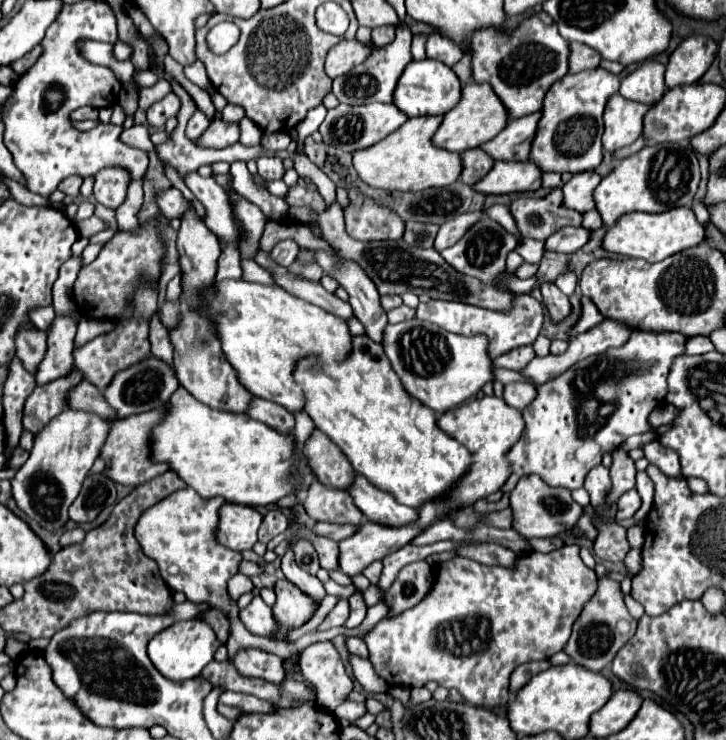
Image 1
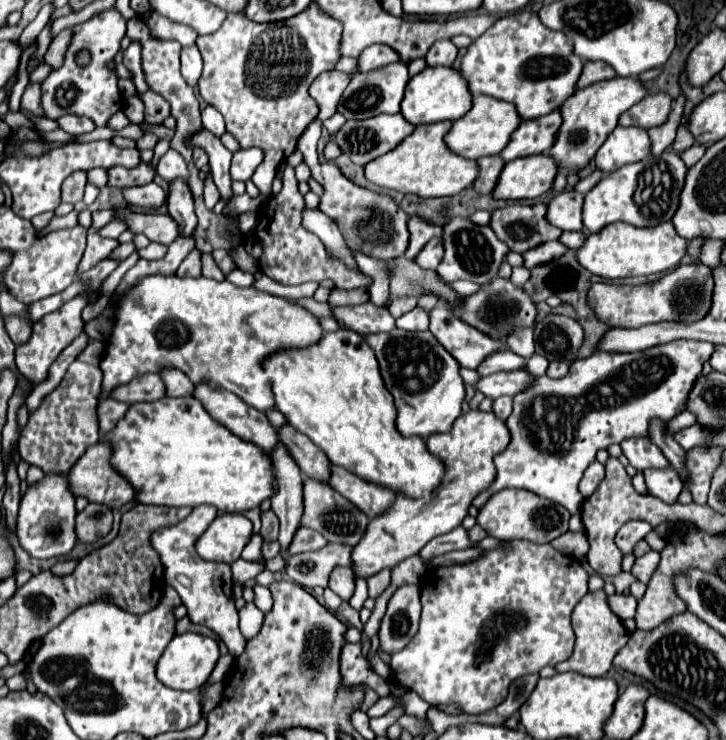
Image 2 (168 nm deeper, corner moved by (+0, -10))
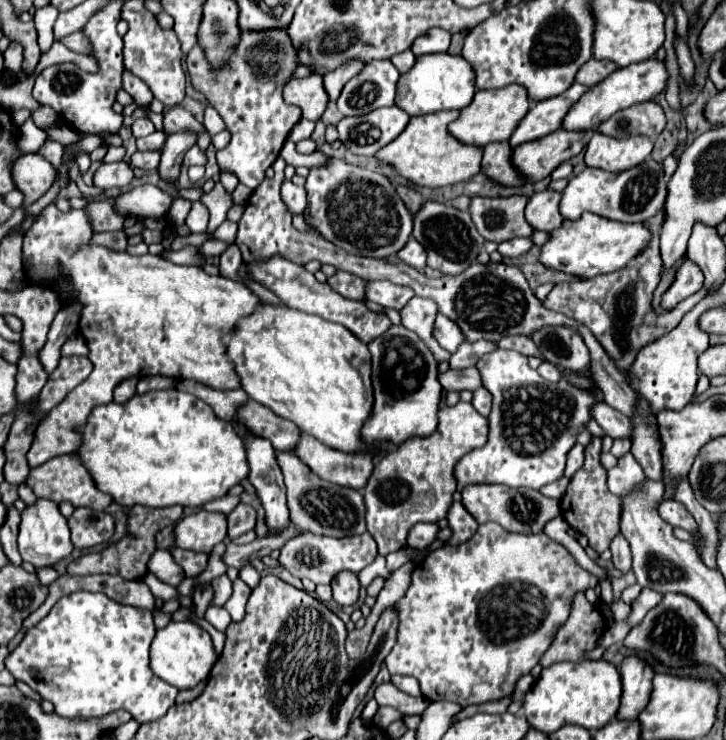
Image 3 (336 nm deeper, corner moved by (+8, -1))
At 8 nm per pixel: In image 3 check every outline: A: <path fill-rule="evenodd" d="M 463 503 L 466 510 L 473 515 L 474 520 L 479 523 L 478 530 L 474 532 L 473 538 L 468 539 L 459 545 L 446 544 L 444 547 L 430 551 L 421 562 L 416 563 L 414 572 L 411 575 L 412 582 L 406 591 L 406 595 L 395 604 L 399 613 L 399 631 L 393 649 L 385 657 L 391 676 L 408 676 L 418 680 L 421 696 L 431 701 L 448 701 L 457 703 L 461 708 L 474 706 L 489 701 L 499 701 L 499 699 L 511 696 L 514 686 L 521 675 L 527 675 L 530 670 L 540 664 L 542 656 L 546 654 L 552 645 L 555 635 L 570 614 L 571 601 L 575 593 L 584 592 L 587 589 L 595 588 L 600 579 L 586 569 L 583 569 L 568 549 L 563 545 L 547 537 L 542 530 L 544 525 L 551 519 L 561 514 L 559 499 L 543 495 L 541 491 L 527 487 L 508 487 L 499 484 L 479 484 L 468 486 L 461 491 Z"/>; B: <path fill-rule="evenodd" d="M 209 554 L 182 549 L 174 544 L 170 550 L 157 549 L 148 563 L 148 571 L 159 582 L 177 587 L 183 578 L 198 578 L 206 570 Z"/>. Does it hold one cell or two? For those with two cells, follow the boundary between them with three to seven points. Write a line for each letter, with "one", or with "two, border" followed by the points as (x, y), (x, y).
A: two, border (479, 525), (493, 521), (514, 532), (526, 534), (541, 532)
B: two, border (169, 551), (168, 553), (181, 568), (183, 577)

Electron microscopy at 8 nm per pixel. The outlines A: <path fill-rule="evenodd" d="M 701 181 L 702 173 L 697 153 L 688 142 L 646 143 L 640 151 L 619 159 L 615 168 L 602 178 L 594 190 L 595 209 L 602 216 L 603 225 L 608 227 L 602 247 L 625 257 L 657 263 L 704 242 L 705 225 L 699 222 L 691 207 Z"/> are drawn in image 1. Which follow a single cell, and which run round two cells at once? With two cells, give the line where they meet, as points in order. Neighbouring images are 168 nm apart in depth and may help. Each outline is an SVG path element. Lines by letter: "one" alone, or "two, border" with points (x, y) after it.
A: two, border (690, 207), (678, 206), (658, 212), (629, 211), (608, 227)

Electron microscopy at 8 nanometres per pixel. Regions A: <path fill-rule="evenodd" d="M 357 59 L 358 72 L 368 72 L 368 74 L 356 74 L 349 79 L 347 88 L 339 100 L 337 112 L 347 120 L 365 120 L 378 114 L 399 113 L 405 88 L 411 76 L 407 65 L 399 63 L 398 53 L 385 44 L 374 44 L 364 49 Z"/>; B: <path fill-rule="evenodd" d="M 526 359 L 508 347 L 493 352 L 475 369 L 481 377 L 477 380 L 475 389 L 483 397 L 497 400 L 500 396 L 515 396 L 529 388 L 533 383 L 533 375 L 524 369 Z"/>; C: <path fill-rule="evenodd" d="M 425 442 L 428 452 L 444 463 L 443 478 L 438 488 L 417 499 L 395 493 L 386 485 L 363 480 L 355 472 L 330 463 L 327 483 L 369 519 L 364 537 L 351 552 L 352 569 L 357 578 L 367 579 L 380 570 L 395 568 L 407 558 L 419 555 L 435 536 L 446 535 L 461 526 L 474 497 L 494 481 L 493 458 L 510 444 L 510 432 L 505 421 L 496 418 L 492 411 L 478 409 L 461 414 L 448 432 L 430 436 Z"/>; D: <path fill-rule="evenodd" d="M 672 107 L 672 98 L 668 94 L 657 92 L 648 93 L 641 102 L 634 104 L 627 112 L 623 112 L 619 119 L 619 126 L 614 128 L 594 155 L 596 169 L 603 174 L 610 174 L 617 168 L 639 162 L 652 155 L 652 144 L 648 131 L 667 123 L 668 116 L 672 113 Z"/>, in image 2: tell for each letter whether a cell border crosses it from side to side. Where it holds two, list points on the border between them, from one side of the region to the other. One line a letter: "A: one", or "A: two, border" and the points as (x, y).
A: two, border (398, 63), (388, 63), (368, 72)
B: two, border (523, 368), (497, 371), (481, 377)
C: two, border (395, 493), (391, 504), (380, 514), (369, 519)
D: two, border (619, 125), (636, 125), (647, 131)

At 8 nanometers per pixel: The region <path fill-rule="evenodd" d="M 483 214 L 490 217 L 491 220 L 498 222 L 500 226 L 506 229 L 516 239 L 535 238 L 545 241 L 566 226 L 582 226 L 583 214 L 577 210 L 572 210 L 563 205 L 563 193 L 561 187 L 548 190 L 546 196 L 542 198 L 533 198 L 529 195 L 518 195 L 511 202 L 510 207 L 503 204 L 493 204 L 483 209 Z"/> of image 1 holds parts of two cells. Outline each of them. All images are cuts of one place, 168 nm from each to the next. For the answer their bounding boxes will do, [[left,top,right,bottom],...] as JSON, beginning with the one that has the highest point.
[[510,187,583,241],[483,204,521,239]]

